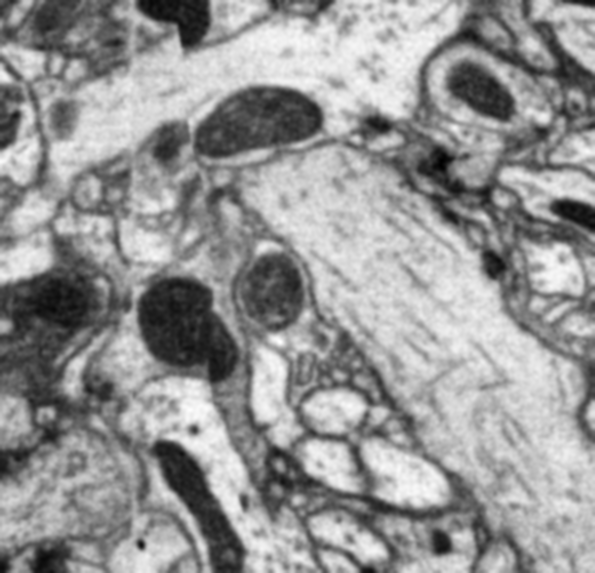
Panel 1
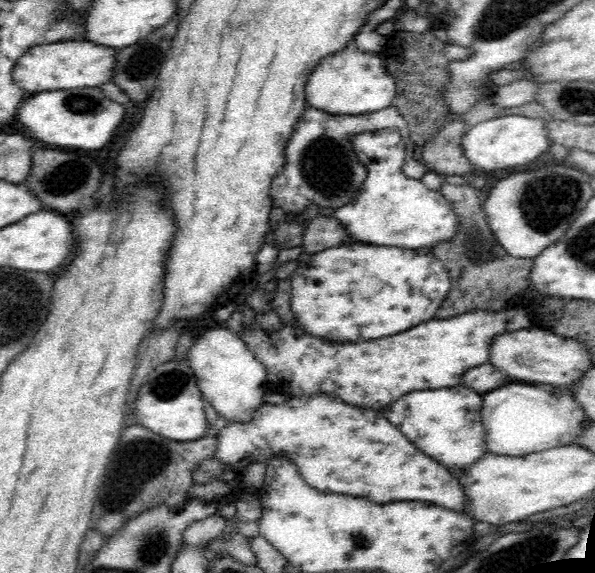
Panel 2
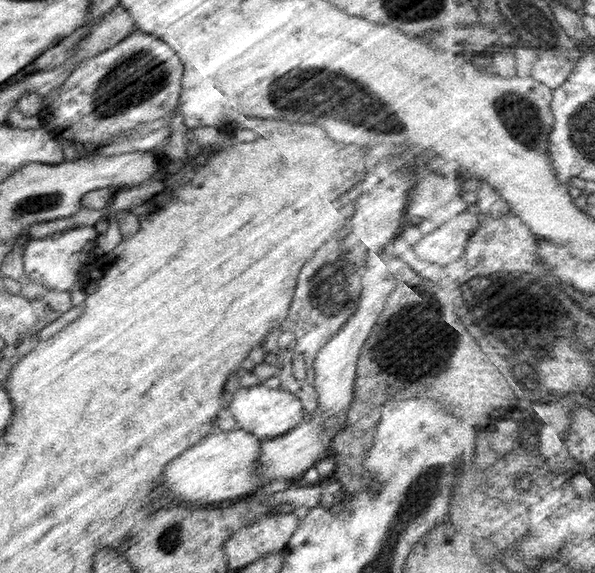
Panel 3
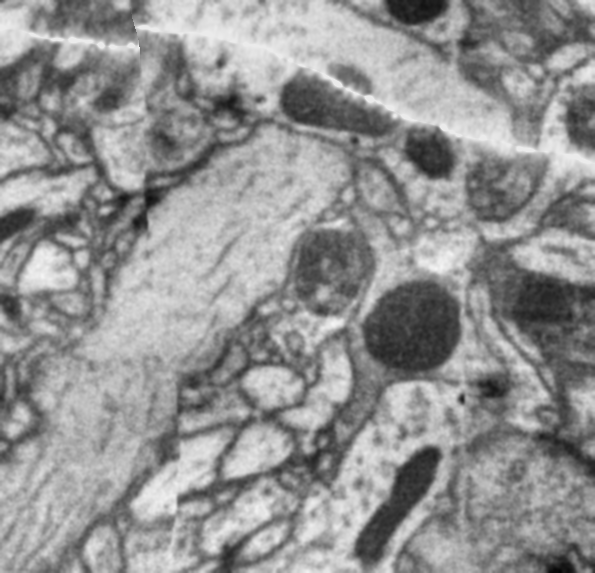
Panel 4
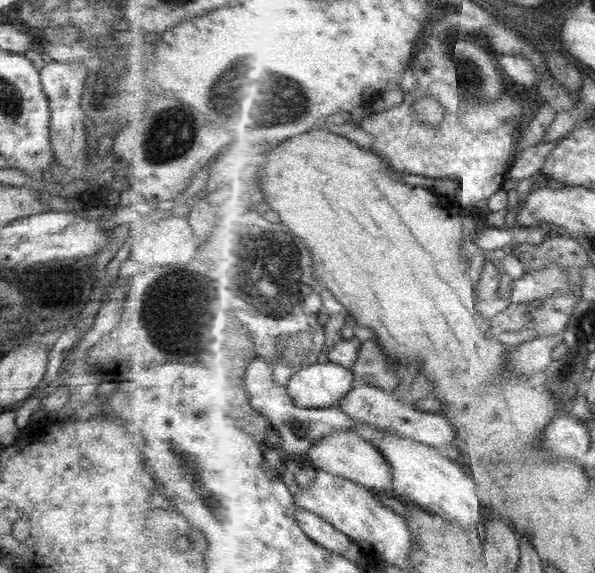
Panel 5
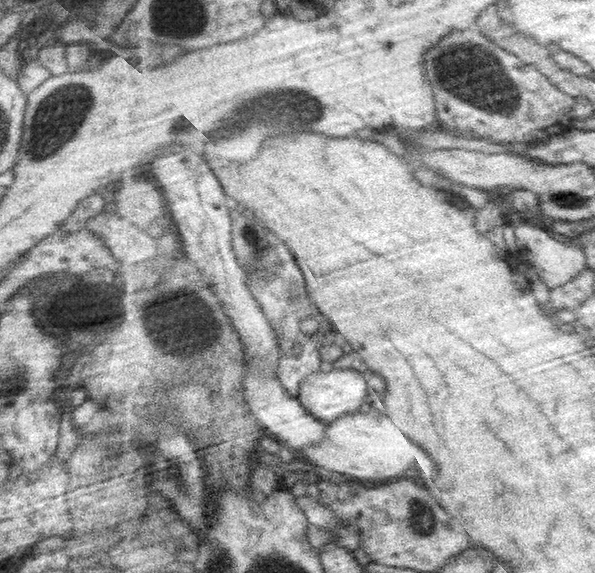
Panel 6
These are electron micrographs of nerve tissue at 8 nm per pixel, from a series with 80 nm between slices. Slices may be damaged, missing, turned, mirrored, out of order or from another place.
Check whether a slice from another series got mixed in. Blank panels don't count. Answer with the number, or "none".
2

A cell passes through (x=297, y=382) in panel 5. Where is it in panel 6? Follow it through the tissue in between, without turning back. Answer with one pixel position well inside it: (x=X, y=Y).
(x=328, y=395)

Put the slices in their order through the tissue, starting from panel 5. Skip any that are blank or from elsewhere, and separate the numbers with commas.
5, 4, 1, 3, 6

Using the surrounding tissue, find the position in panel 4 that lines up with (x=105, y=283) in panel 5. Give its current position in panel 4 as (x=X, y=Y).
(x=495, y=297)

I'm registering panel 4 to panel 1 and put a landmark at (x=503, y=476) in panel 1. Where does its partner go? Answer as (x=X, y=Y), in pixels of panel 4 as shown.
(x=99, y=475)

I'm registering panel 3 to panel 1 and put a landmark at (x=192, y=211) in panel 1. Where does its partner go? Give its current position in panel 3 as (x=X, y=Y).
(x=391, y=213)

